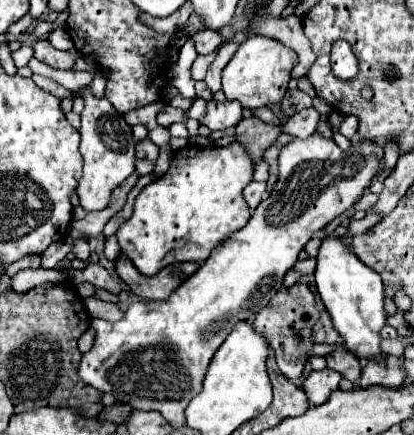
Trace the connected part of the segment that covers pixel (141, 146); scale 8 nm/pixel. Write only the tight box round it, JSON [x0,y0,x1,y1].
[135,139,160,163]

